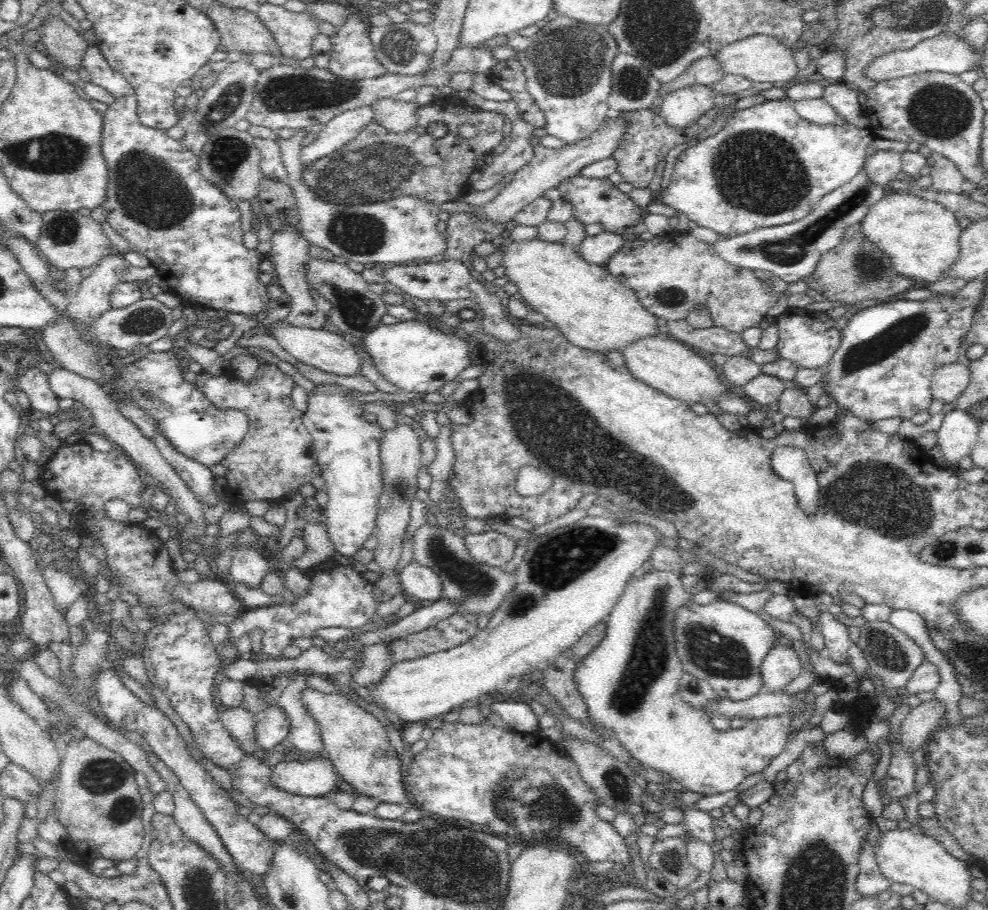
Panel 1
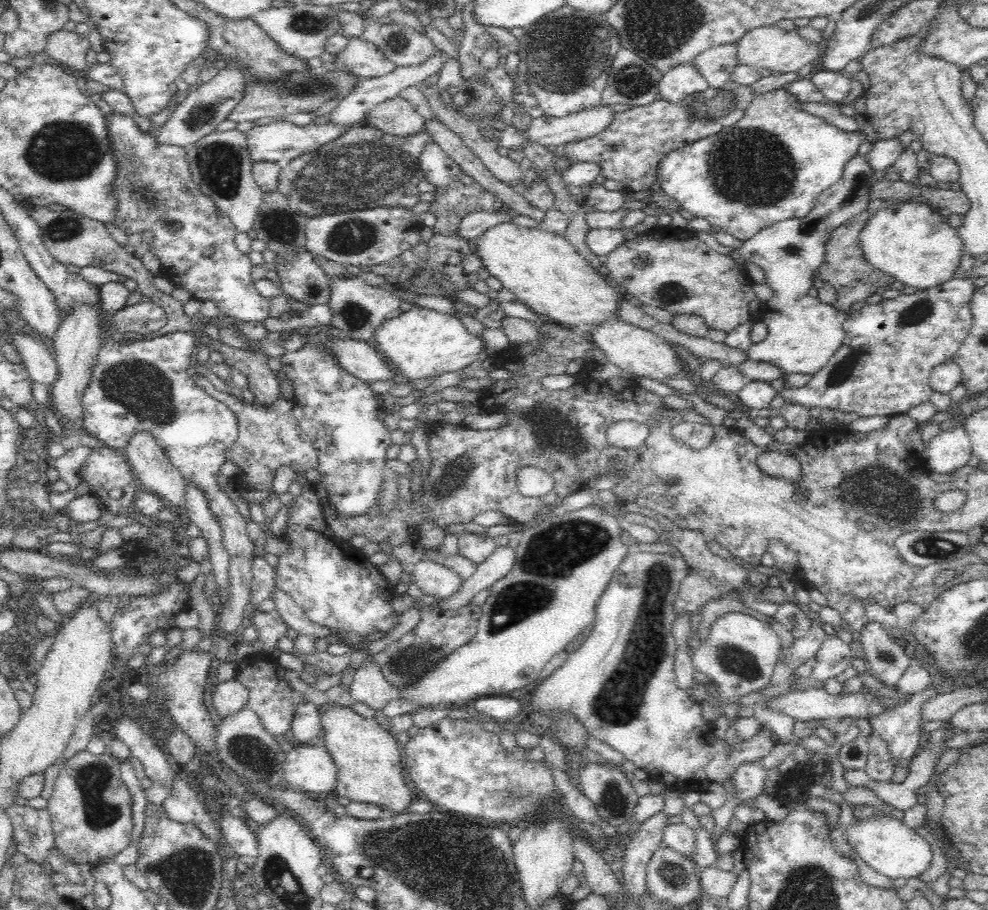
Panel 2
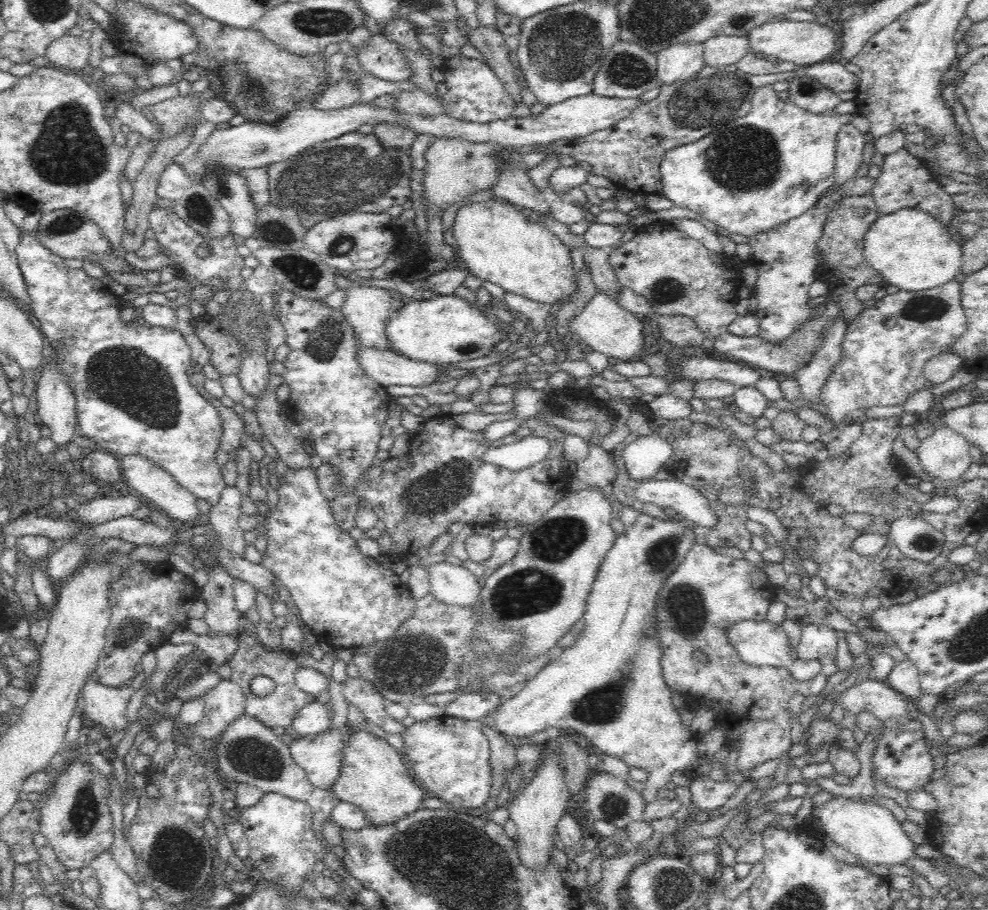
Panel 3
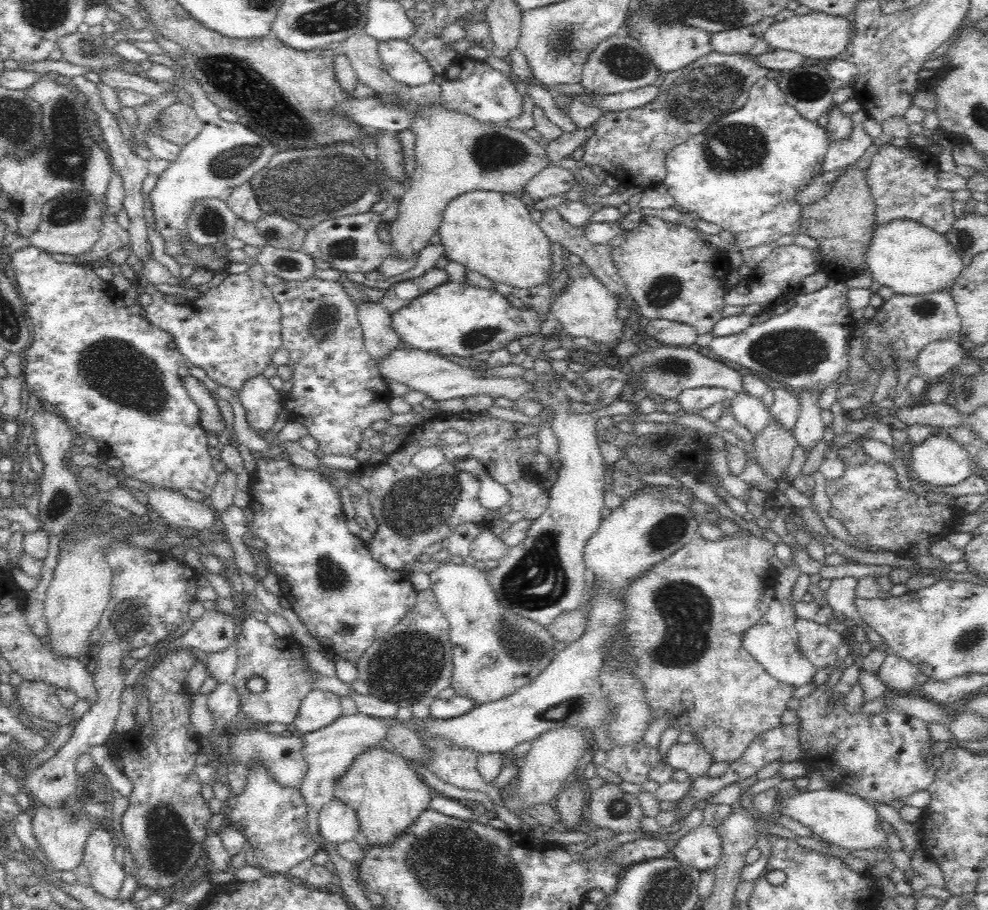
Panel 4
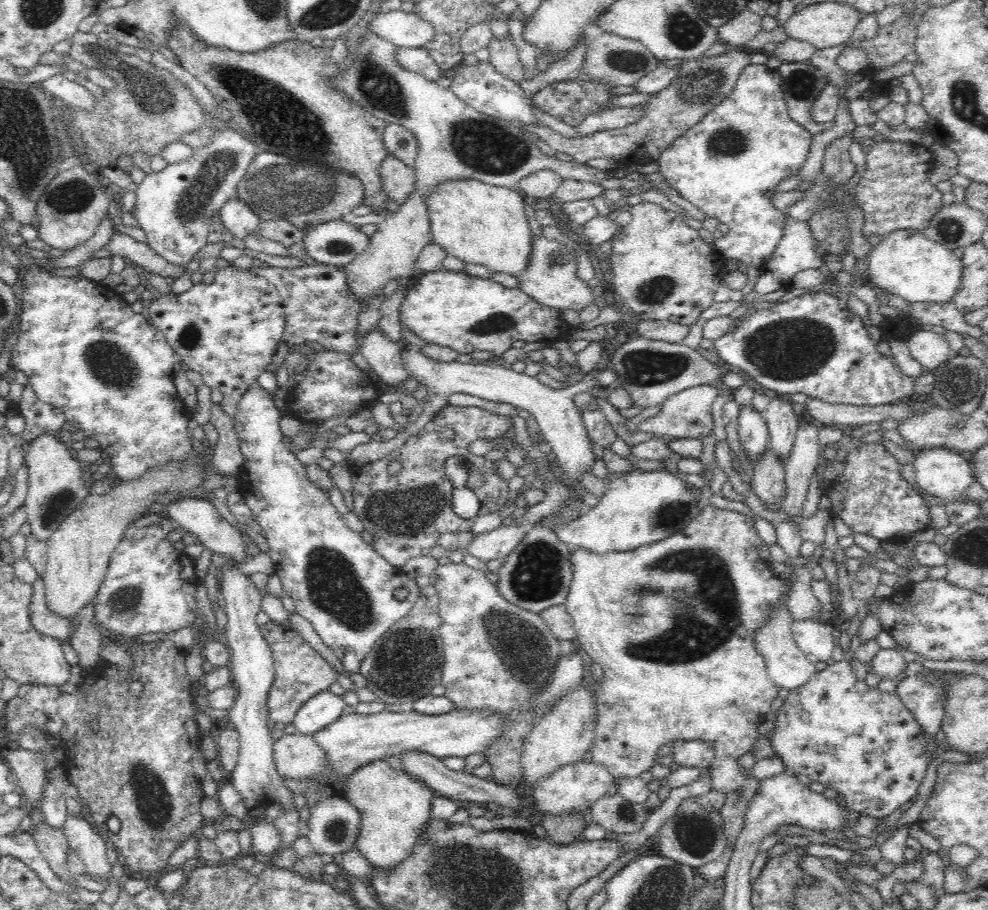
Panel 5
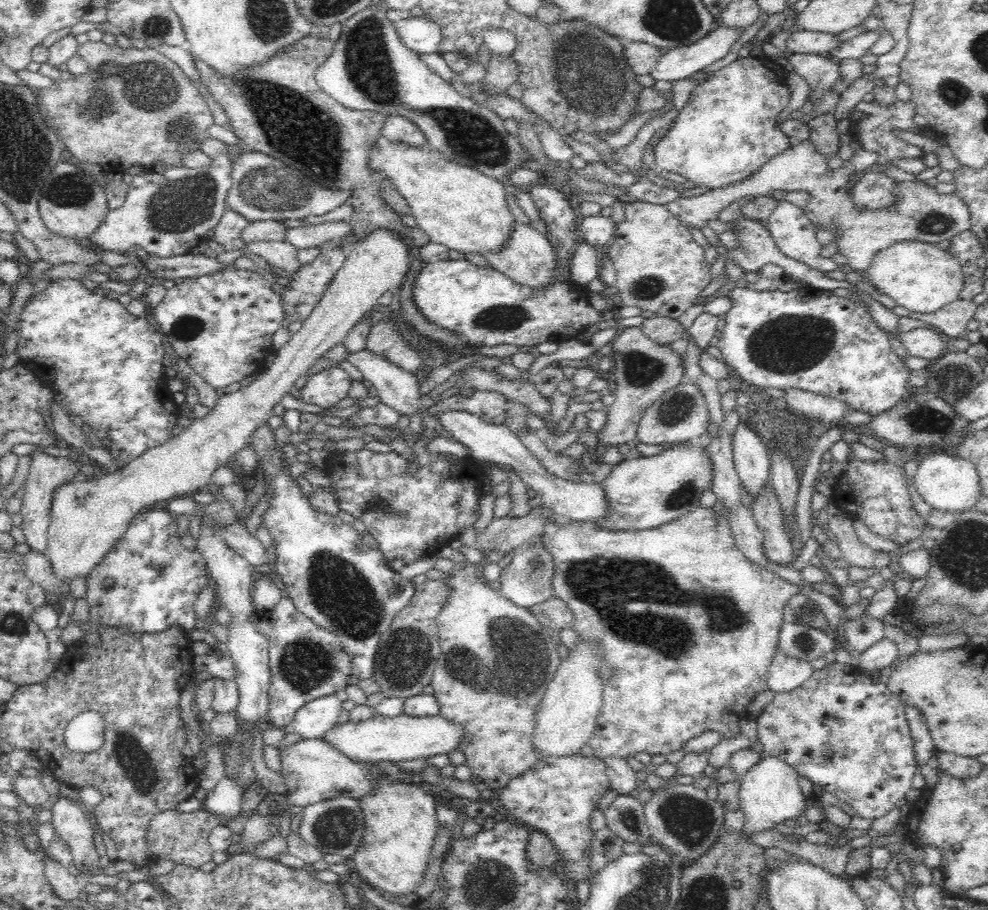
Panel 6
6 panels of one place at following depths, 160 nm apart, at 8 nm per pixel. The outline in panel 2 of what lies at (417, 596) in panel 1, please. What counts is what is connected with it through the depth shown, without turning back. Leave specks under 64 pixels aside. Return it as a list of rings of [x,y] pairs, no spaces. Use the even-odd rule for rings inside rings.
[[[423,558],[408,570],[412,581],[420,588],[422,594],[432,596],[434,599],[451,598],[461,585],[456,572],[430,559]]]

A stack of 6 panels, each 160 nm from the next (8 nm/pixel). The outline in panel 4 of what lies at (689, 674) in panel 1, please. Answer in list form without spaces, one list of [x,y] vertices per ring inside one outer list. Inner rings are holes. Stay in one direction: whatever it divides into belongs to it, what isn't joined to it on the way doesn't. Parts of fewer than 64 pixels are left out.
[[[795,563],[779,570],[775,586],[776,598],[771,602],[768,613],[757,624],[748,628],[742,638],[743,648],[749,656],[752,656],[775,680],[796,688],[812,683],[817,674],[816,668],[798,650],[799,637],[795,630],[797,616],[789,600],[792,586],[800,573]]]

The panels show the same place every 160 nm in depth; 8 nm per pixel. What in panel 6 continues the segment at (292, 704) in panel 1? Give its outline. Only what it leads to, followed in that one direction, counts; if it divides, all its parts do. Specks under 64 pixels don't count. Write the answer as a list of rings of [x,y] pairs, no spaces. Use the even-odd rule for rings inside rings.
[[[333,694],[312,700],[296,711],[288,730],[303,739],[323,739],[326,732],[339,722],[342,709],[343,702]]]

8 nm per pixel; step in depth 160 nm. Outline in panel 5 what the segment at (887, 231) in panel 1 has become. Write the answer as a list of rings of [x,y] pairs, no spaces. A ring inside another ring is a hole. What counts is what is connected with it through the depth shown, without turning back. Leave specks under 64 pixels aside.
[[[904,228],[887,234],[880,242],[873,246],[867,257],[868,269],[870,274],[869,284],[873,285],[878,291],[888,290],[892,295],[900,296],[906,302],[948,302],[956,294],[960,286],[963,274],[963,265],[961,259],[946,248],[946,245],[940,244],[935,240],[930,240],[923,231]]]

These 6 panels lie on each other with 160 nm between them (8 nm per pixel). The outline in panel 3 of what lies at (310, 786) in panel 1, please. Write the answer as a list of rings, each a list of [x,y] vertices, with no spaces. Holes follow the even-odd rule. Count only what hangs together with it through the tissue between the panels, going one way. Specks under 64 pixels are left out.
[[[332,730],[311,737],[293,737],[289,752],[314,788],[332,789],[339,775],[346,730]]]

